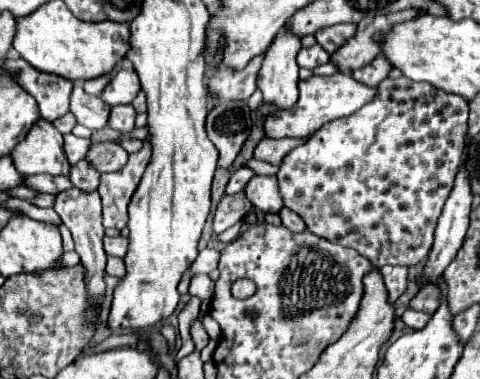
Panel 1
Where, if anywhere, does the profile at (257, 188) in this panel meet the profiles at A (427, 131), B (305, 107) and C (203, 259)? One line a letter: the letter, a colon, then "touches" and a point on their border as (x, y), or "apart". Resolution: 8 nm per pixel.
A: touches (279, 191)
B: apart
C: apart

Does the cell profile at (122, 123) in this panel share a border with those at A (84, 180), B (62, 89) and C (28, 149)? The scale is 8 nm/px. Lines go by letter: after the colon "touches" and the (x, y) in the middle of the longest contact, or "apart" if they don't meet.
A: apart
B: apart
C: apart

